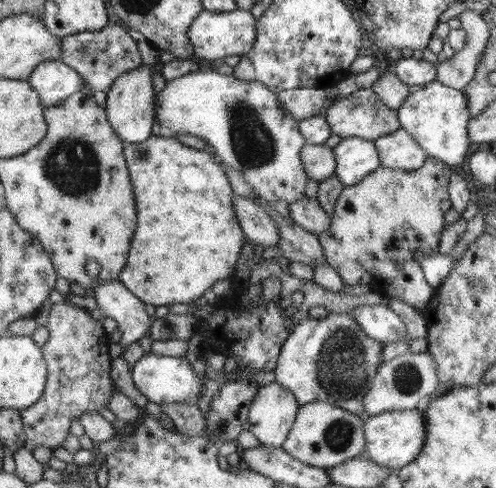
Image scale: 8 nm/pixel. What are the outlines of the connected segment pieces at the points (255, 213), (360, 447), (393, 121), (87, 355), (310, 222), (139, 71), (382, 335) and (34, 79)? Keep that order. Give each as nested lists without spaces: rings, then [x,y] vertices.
[[[238,195],[232,199],[234,199],[234,213],[250,243],[262,244],[265,248],[280,244],[278,223],[270,219],[270,215],[258,203]]]
[[[315,401],[304,404],[296,414],[290,434],[286,436],[281,448],[304,464],[323,469],[334,468],[345,460],[364,455],[366,451],[364,420],[356,414],[326,402]]]
[[[371,88],[359,89],[343,98],[336,98],[324,111],[324,117],[330,123],[332,133],[341,138],[358,137],[366,140],[376,140],[376,138],[386,136],[400,127],[398,111],[382,104],[378,95]]]
[[[69,302],[52,304],[47,315],[46,326],[49,338],[46,345],[41,348],[48,369],[46,386],[42,397],[33,406],[20,411],[26,435],[24,447],[31,453],[36,446],[51,449],[62,446],[70,434],[72,420],[78,420],[85,413],[99,413],[101,408],[108,408],[110,400],[115,396],[114,392],[119,392],[119,388],[116,387],[110,373],[113,358],[110,357],[108,348],[111,340],[100,322],[94,319],[86,309],[74,306]]]
[[[302,196],[298,202],[288,204],[292,222],[308,230],[308,232],[322,234],[330,228],[332,217],[322,209],[322,205],[314,198]]]
[[[141,66],[130,72],[120,74],[112,88],[106,92],[106,117],[114,132],[123,140],[132,144],[146,142],[152,136],[152,127],[154,126],[154,68]]]
[[[387,304],[360,306],[352,315],[364,333],[382,344],[402,341],[408,336],[406,322],[393,312]]]
[[[60,59],[38,64],[28,80],[46,107],[58,105],[66,97],[82,90],[85,84],[80,74]]]

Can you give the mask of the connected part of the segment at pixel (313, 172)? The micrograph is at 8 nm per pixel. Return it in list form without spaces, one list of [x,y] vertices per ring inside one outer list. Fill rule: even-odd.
[[[306,144],[302,146],[300,157],[304,161],[304,169],[308,177],[316,181],[326,180],[336,172],[336,155],[332,148],[324,145]]]

